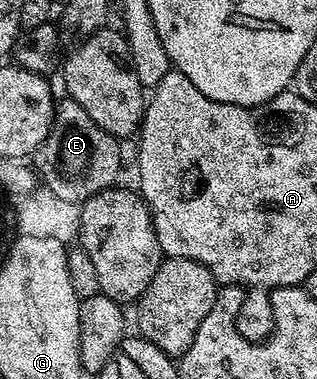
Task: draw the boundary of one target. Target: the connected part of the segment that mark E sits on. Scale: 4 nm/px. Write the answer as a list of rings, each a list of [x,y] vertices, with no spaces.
[[[64,98],[55,105],[49,133],[32,153],[30,164],[47,191],[65,202],[81,205],[119,181],[116,179],[120,176],[120,148],[116,144],[119,144],[117,137],[102,130],[102,126],[78,106],[78,102]]]

